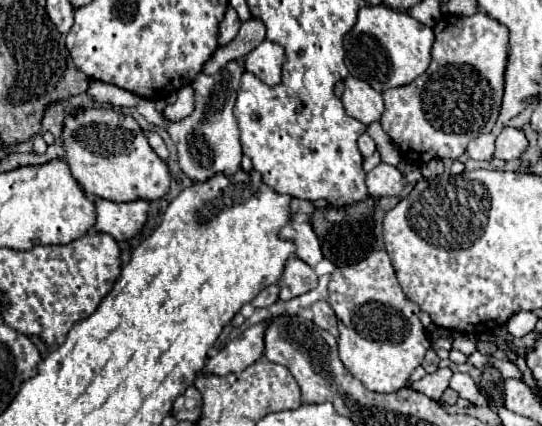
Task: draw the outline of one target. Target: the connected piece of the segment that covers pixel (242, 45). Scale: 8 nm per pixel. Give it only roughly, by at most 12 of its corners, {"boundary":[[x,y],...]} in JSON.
{"boundary":[[249,19],[231,43],[203,65],[205,75],[245,57],[265,39],[263,21]]}

